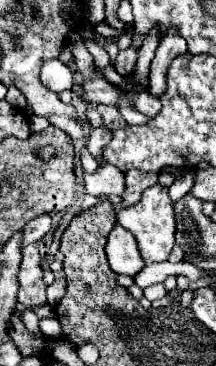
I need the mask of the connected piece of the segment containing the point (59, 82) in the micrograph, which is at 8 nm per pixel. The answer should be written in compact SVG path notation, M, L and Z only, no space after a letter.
M60 59L46 61L46 63L42 65L40 79L42 79L42 83L44 83L50 91L54 91L54 93L72 89L72 71L70 71Z

